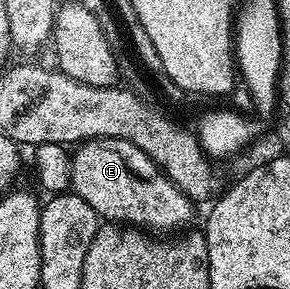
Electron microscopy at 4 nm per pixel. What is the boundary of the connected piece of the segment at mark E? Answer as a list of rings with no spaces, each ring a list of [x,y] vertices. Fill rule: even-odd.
[[[97,137],[77,144],[75,149],[76,154],[74,151],[70,157],[72,170],[70,189],[82,199],[86,199],[86,203],[90,203],[97,218],[108,223],[127,223],[133,227],[147,227],[152,231],[176,228],[179,230],[184,227],[179,227],[179,225],[184,225],[191,219],[193,202],[164,176],[163,172],[145,156],[134,142],[119,141],[117,137]]]

